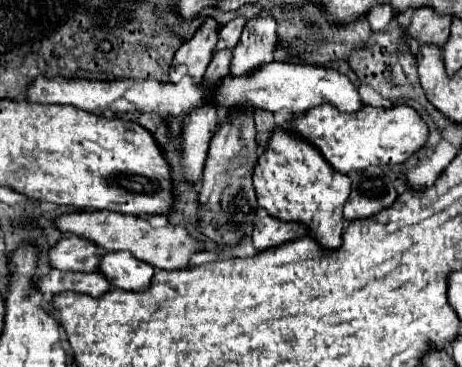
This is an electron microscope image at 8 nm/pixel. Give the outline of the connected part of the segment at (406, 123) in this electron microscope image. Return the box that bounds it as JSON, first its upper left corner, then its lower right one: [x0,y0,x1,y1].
[289,104,427,174]

